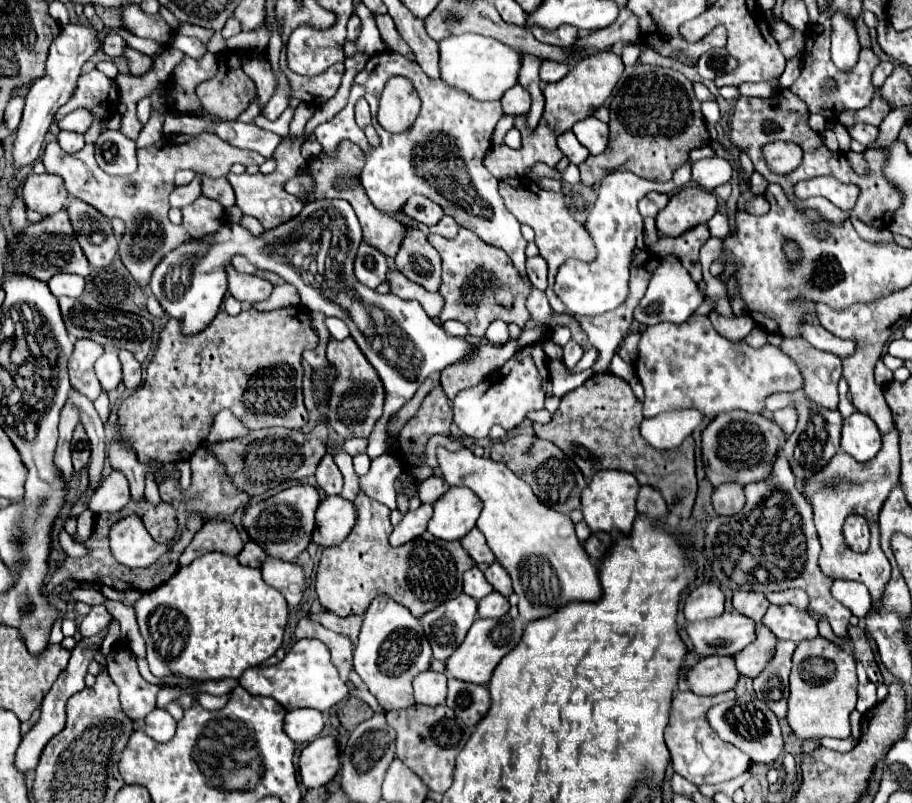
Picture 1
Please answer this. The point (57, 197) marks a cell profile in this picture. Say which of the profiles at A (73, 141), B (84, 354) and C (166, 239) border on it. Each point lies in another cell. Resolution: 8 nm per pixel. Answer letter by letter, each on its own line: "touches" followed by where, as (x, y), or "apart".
A: apart
B: apart
C: touches (62, 180)

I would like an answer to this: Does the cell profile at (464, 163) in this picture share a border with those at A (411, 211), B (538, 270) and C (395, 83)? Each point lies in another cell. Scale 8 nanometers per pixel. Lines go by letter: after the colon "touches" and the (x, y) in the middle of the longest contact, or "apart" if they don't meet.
A: touches (428, 198)
B: touches (526, 270)
C: touches (379, 102)

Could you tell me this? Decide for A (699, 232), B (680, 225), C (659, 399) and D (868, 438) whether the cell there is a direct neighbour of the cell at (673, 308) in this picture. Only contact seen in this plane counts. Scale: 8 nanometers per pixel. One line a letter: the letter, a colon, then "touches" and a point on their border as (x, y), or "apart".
A: touches (682, 266)
B: apart
C: touches (671, 322)
D: apart

